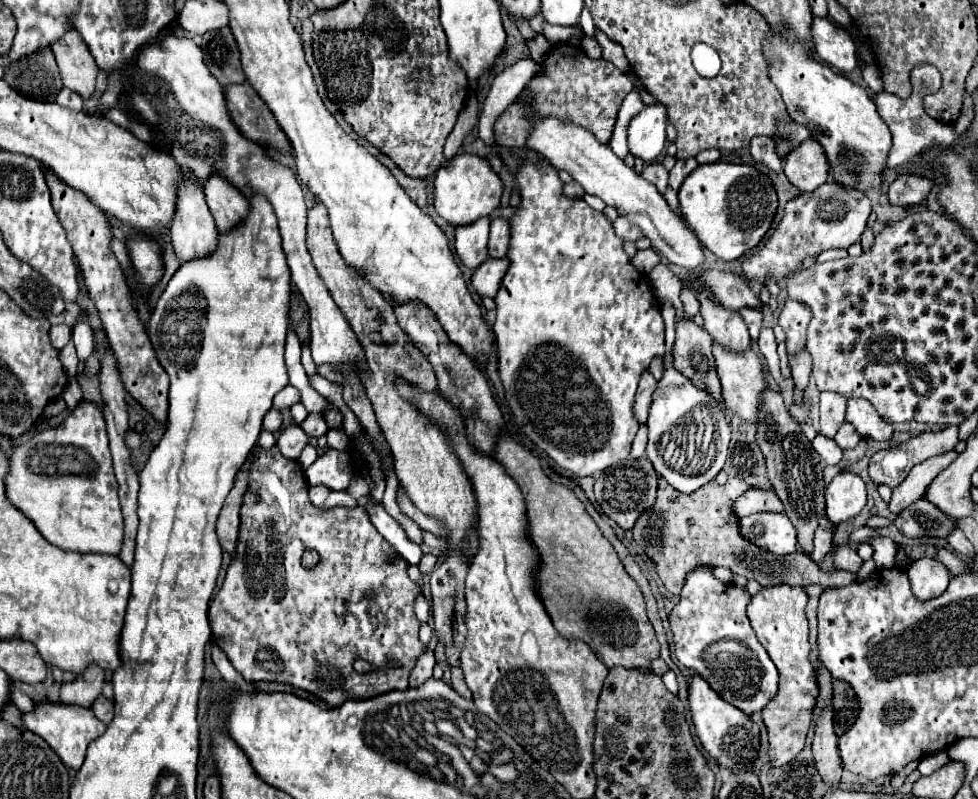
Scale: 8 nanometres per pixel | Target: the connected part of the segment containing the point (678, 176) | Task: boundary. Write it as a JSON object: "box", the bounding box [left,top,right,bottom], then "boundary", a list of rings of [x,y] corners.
{"box":[664,159,698,213],"boundary":[[[676,159],[676,165],[672,167],[670,171],[670,181],[668,181],[668,187],[666,187],[666,193],[664,193],[664,199],[668,201],[668,205],[678,213],[678,189],[682,185],[682,181],[698,167],[696,159]]]}

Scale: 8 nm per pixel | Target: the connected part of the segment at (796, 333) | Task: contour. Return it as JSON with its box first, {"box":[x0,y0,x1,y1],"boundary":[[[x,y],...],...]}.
{"box":[778,299,810,357],"boundary":[[[786,299],[786,305],[778,317],[778,325],[786,333],[786,349],[790,357],[806,349],[808,323],[810,323],[810,309],[800,301]]]}

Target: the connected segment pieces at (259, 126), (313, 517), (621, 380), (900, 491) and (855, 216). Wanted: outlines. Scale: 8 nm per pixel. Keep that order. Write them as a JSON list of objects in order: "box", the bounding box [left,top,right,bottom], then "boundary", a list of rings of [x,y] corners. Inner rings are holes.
[{"box":[224,83,292,153],"boundary":[[[250,83],[224,87],[224,93],[232,121],[244,137],[262,143],[270,149],[278,149],[282,153],[292,151],[286,133],[274,121],[272,111],[260,99],[254,87],[250,87]]]},{"box":[208,445,426,707],"boundary":[[[274,445],[272,449],[262,449],[256,455],[254,467],[250,471],[250,485],[248,491],[244,495],[242,501],[242,509],[240,509],[240,535],[238,535],[238,545],[236,551],[232,555],[226,579],[220,587],[220,591],[216,593],[216,597],[210,601],[210,609],[208,609],[208,619],[210,619],[210,627],[212,627],[212,639],[216,641],[216,645],[228,655],[230,663],[234,665],[234,669],[250,683],[258,683],[258,681],[278,681],[278,683],[290,683],[298,689],[310,691],[314,695],[318,695],[320,699],[324,699],[328,705],[338,707],[344,701],[348,701],[350,697],[358,697],[358,699],[370,699],[394,689],[408,689],[408,675],[412,671],[412,667],[416,665],[418,657],[426,651],[426,645],[420,641],[418,631],[420,631],[420,621],[414,615],[414,599],[418,595],[420,587],[416,587],[414,581],[410,581],[408,577],[408,561],[400,555],[396,555],[394,547],[376,531],[376,527],[370,523],[370,517],[366,513],[366,509],[356,507],[334,507],[334,509],[318,509],[310,503],[308,499],[308,483],[304,477],[304,469],[300,467],[298,461],[286,459],[278,447]],[[304,549],[314,549],[320,555],[320,561],[314,569],[306,569],[300,561]],[[356,659],[364,659],[368,663],[372,663],[376,669],[372,669],[370,673],[358,673],[354,669],[354,661]],[[388,661],[398,661],[400,667],[392,667],[388,665]]]},{"box":[494,163,664,477],"boundary":[[[522,163],[518,171],[518,183],[520,183],[520,195],[522,203],[518,207],[518,213],[514,219],[510,219],[510,271],[506,273],[502,287],[496,295],[496,323],[494,323],[494,335],[496,335],[496,347],[498,347],[498,373],[502,379],[502,385],[506,389],[506,401],[514,413],[516,423],[524,429],[524,433],[542,449],[546,451],[560,467],[586,477],[598,477],[606,467],[620,463],[630,457],[632,441],[638,431],[638,421],[634,419],[634,393],[640,381],[640,373],[650,365],[654,355],[664,355],[664,319],[660,315],[660,305],[656,297],[650,293],[650,285],[646,283],[646,277],[634,269],[626,253],[622,251],[622,239],[614,235],[612,223],[604,217],[604,213],[590,209],[582,199],[568,199],[562,195],[562,181],[558,179],[558,173],[552,165],[546,163]]]},{"box":[888,451,958,515],"boundary":[[[948,451],[944,455],[938,455],[938,457],[932,457],[932,459],[926,459],[926,461],[918,463],[918,465],[914,465],[910,469],[908,477],[898,487],[892,489],[892,499],[888,503],[890,513],[898,515],[906,507],[916,503],[926,493],[926,489],[934,481],[934,477],[940,471],[944,471],[956,457],[958,457],[956,451]]]},{"box":[742,179,870,285],"boundary":[[[828,179],[816,191],[800,193],[786,203],[784,215],[772,237],[758,253],[744,259],[742,273],[746,281],[758,281],[760,285],[766,281],[780,283],[792,271],[798,271],[806,257],[816,257],[826,249],[848,249],[850,245],[858,243],[860,235],[866,229],[868,215],[870,201],[862,191],[846,189],[842,185],[836,185],[834,179]]]}]

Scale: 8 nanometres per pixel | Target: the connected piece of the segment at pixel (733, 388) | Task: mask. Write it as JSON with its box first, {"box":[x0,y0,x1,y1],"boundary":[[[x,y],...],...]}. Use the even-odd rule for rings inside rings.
{"box":[712,343,768,425],"boundary":[[[716,343],[712,347],[712,351],[714,351],[714,359],[716,359],[716,371],[718,371],[718,377],[720,377],[720,383],[722,383],[724,411],[726,413],[736,413],[744,421],[750,421],[750,423],[756,425],[758,411],[762,407],[762,395],[768,387],[760,355],[752,349],[748,349],[744,353],[730,353],[730,351],[724,351]]]}

